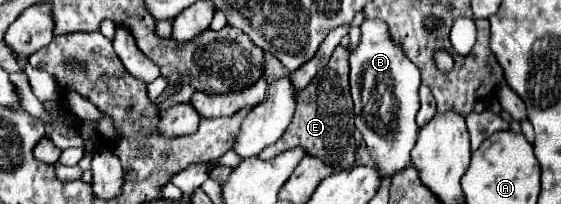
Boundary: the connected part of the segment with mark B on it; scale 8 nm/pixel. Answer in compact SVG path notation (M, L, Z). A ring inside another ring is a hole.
M367 18L361 24L361 42L359 46L353 50L351 58L351 96L355 102L355 126L357 130L363 134L365 146L369 150L369 154L373 156L373 160L377 162L379 174L381 178L385 176L393 176L399 170L407 168L411 164L409 152L415 146L417 140L417 124L415 124L415 116L419 110L419 86L421 86L421 72L419 68L405 56L405 50L401 50L401 46L393 40L387 22L381 22L379 18ZM383 100L389 106L389 100L399 100L399 106L393 106L389 110L383 110Z

